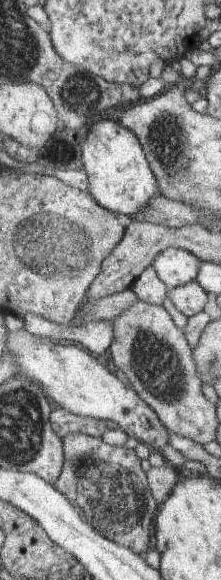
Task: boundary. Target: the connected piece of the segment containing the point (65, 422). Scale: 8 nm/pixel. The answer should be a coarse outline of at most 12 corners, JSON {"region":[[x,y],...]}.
{"region":[[61,406],[52,412],[54,429],[67,436],[102,437],[113,421],[82,417]]}

